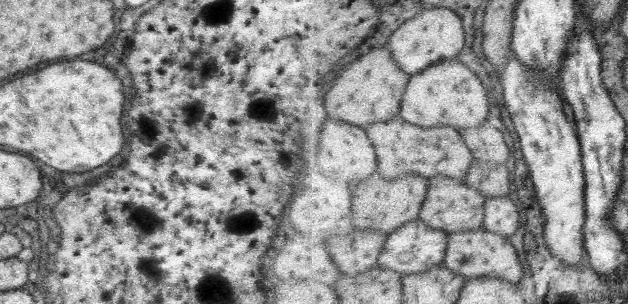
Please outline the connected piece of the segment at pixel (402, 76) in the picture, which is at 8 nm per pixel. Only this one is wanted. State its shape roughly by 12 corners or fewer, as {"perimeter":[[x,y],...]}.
{"perimeter":[[389,45],[349,64],[329,116],[361,127],[395,119],[412,76]]}

